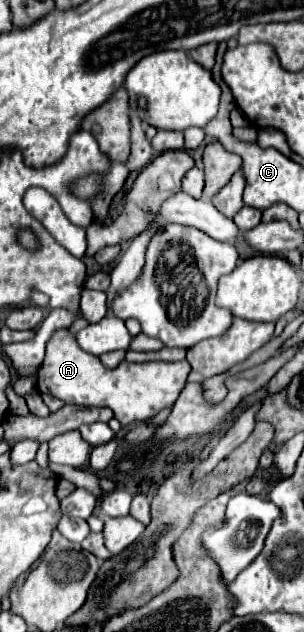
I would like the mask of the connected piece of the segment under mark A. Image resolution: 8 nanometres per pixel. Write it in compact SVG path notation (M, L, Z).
M68 328L56 330L46 342L46 356L38 368L36 390L52 394L66 404L76 406L106 406L112 408L114 418L122 424L134 424L154 418L160 410L172 406L180 396L188 376L188 360L180 362L122 362L116 368L106 368L100 358L84 352L76 344L76 334Z

